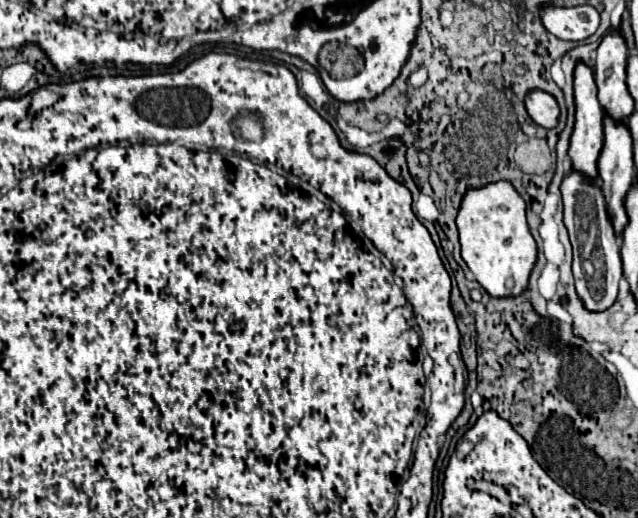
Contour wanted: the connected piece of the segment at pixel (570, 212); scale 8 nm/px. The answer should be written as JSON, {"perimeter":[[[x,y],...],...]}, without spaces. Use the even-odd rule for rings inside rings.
{"perimeter":[[[570,168],[560,184],[564,202],[564,224],[570,234],[570,244],[574,250],[572,272],[576,280],[576,292],[588,310],[604,310],[614,304],[618,296],[618,282],[622,278],[620,242],[616,238],[612,220],[606,212],[604,192],[598,180],[586,178],[582,172]]]}

